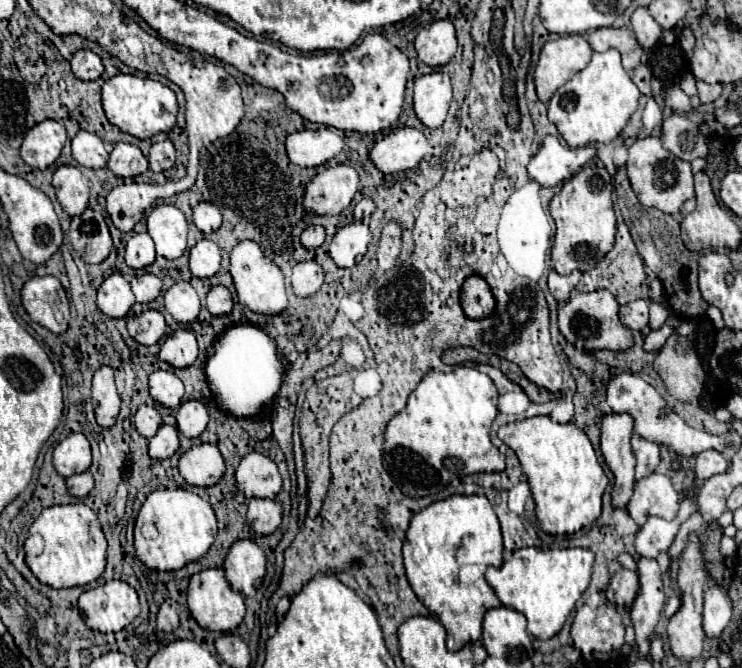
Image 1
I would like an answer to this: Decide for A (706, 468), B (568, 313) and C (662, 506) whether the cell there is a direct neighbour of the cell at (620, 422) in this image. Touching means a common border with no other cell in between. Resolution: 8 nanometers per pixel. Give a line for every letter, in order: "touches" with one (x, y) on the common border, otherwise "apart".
A: apart
B: apart
C: touches (631, 495)

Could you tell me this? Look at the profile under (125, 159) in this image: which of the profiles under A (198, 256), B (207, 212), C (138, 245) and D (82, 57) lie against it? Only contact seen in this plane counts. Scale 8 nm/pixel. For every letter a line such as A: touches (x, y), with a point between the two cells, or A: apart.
A: apart
B: apart
C: apart
D: apart

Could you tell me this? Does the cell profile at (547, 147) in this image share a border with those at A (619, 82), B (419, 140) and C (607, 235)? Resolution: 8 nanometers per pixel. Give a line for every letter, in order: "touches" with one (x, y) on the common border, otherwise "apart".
A: touches (579, 146)
B: apart
C: touches (577, 171)

